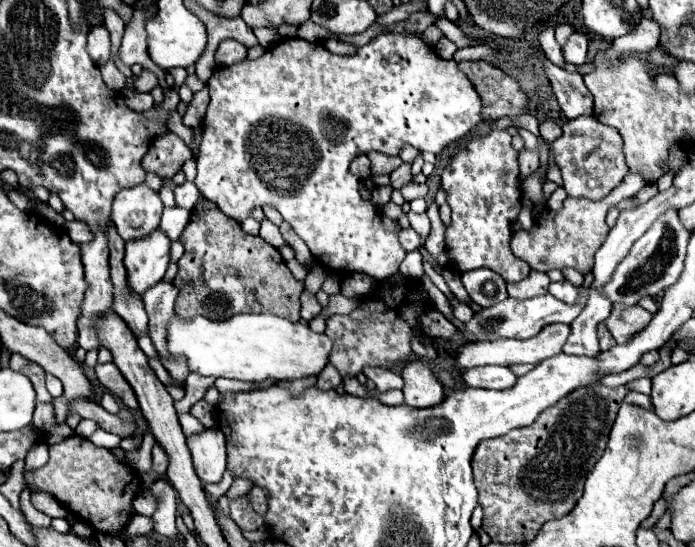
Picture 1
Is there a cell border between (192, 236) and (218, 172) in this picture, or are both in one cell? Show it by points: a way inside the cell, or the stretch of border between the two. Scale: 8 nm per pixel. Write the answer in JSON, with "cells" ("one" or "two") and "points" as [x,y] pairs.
{"cells":"two","points":[[201,195],[216,204],[226,216],[241,223]]}

